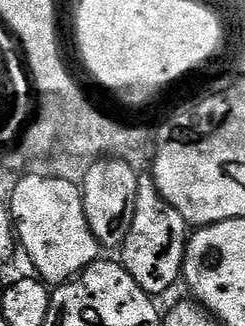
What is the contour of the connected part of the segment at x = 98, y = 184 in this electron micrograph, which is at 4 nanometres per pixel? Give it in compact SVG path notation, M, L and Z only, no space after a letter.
M104 158L96 161L81 183L89 230L93 230L93 234L104 249L119 250L123 247L125 238L133 226L139 178L140 173L129 162Z

